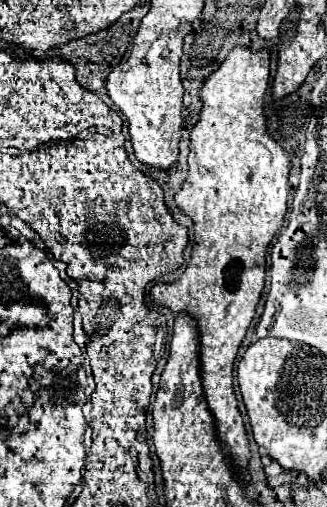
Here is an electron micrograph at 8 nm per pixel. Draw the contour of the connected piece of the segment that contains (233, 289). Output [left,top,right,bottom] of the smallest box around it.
[150,46,290,470]

